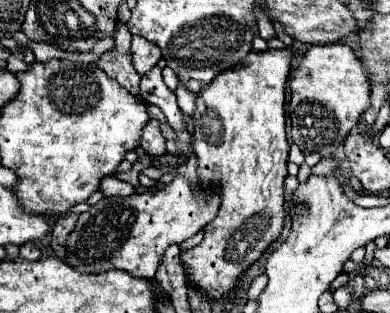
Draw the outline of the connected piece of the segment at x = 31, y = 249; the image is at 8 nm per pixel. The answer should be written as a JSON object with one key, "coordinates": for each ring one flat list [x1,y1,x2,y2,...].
{"coordinates":[[27,242,25,246,21,246,21,258,25,260,39,260,41,258,41,250,35,242]]}

